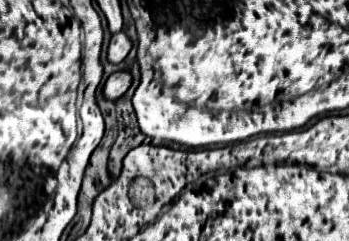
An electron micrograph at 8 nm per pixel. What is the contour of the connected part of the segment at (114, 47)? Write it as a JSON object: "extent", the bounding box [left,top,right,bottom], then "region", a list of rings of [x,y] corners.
{"extent":[108,32,132,64],"region":[[[118,32],[110,38],[110,44],[108,44],[108,62],[112,64],[120,64],[128,52],[132,48],[132,42],[128,40],[128,36],[124,32]]]}

